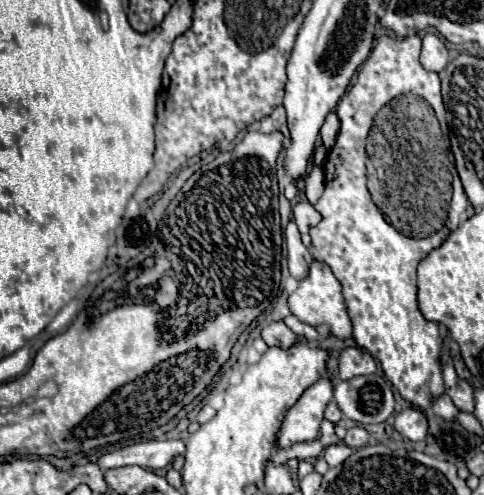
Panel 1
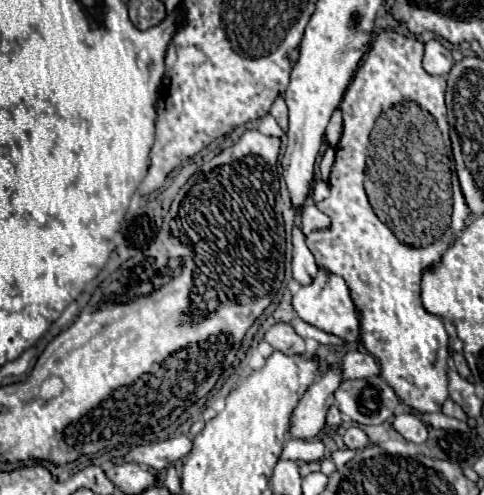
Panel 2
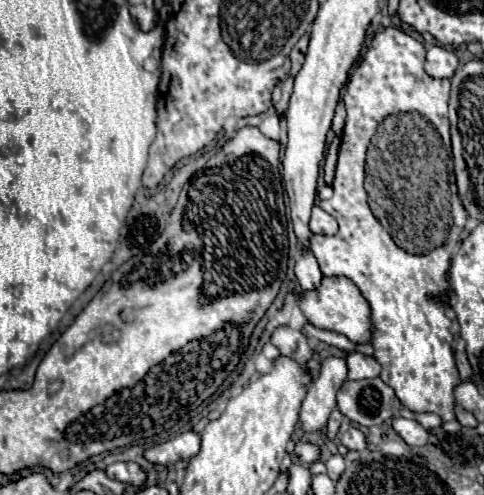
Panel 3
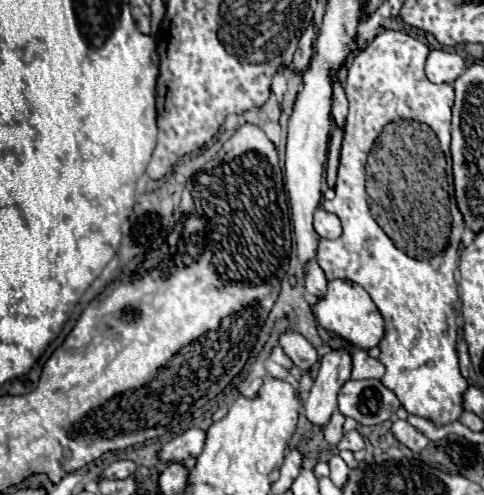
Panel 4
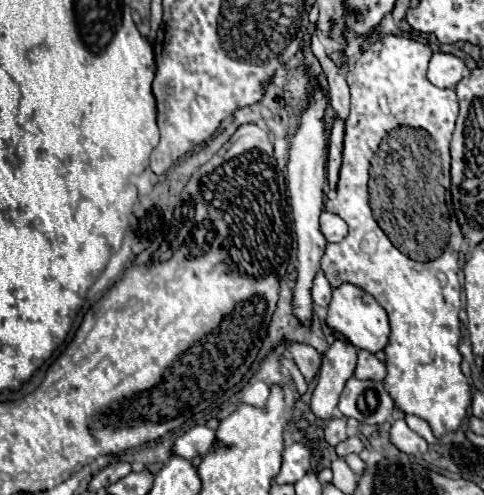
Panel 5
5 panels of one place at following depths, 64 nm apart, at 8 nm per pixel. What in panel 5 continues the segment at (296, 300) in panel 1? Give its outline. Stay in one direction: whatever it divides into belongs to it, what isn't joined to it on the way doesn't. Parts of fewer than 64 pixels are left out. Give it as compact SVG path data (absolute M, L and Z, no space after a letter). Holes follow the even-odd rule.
M342 284L340 288L332 290L332 302L328 306L326 322L336 332L344 334L344 338L350 340L360 350L380 352L388 346L388 332L390 332L388 314L384 312L384 308L380 308L380 304L376 304L372 296L368 296L368 292L364 292L354 284Z

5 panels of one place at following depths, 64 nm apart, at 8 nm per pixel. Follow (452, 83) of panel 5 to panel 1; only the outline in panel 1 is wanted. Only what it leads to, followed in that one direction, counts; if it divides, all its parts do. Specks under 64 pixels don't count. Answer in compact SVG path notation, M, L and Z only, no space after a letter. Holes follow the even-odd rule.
M426 34L422 38L422 54L420 62L430 72L442 72L448 66L448 48L436 34Z

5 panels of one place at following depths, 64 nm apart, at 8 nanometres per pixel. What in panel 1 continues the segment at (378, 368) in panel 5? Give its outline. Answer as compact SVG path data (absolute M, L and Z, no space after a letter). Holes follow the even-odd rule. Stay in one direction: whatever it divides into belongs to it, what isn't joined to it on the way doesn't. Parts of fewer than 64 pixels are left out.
M346 348L340 356L340 378L342 380L374 374L376 370L378 370L376 360L360 348Z

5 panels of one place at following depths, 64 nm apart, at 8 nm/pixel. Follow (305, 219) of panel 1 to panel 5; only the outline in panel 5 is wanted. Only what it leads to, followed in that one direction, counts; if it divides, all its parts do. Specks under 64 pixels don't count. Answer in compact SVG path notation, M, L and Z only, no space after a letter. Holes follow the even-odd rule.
M326 210L320 216L320 228L328 242L342 242L348 236L348 224L340 216Z

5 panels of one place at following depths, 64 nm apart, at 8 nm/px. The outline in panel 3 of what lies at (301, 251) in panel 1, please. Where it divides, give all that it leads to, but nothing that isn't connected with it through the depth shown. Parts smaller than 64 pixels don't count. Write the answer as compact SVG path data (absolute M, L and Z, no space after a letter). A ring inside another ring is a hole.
M306 250L296 262L296 278L304 292L310 292L312 288L320 286L322 272L320 272L320 266L316 264L316 258L312 256L310 250Z

